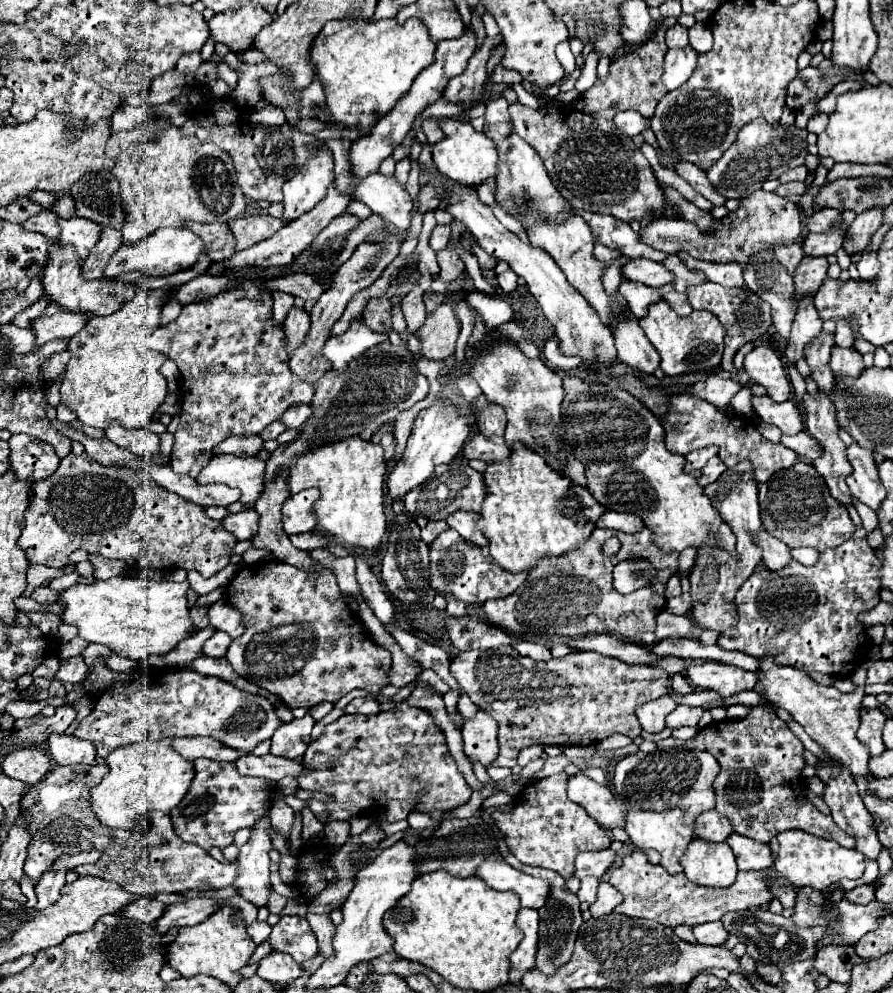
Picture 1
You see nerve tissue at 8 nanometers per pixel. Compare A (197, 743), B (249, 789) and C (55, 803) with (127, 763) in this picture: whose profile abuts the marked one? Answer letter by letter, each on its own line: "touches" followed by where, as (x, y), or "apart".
A: touches (179, 752)
B: touches (187, 789)
C: touches (107, 824)

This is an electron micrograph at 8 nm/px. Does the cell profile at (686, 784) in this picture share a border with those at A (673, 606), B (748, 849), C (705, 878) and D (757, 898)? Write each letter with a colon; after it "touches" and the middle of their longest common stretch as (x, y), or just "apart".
A: apart
B: apart
C: touches (683, 853)
D: touches (669, 872)

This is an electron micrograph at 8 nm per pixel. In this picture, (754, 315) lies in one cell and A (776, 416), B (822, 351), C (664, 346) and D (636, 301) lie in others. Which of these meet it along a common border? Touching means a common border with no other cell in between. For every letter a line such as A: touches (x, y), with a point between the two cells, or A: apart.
A: apart
B: apart
C: touches (721, 326)
D: apart

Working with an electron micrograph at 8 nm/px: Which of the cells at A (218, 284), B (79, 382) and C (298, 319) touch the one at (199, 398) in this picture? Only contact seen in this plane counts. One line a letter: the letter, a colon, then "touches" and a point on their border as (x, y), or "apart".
A: touches (213, 295)
B: touches (153, 348)
C: touches (285, 339)

